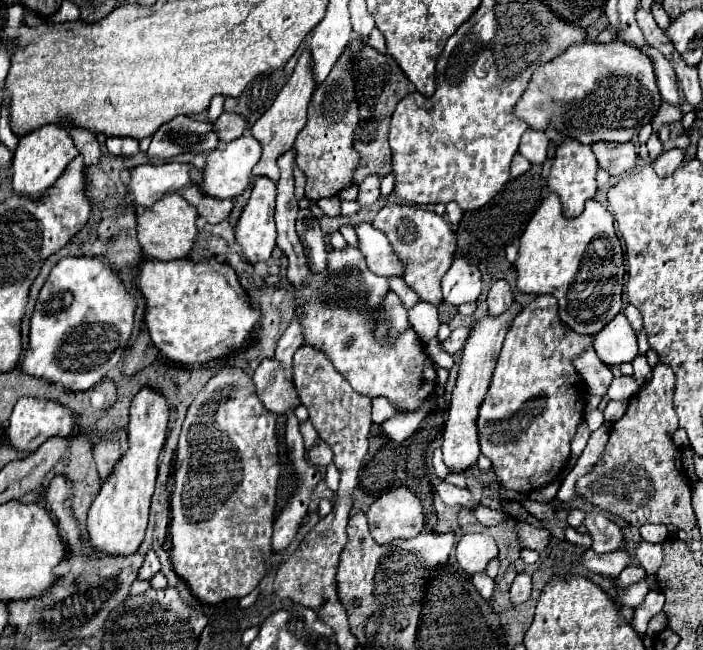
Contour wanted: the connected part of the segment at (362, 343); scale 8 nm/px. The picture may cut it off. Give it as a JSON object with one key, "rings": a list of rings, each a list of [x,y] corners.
{"rings":[[[290,149],[278,157],[280,179],[278,179],[278,197],[276,197],[276,229],[278,229],[278,247],[288,257],[288,279],[294,287],[308,283],[304,291],[304,343],[310,343],[322,349],[334,367],[348,379],[352,389],[370,397],[386,397],[402,411],[418,409],[420,403],[434,391],[436,371],[430,357],[420,349],[420,339],[412,329],[402,333],[396,345],[380,345],[374,341],[374,319],[372,309],[376,311],[382,297],[390,291],[386,277],[374,275],[368,265],[364,265],[364,255],[346,247],[344,251],[328,253],[328,269],[320,275],[314,275],[306,267],[306,257],[298,241],[294,221],[298,213],[298,201],[294,197],[294,161],[296,151]]]}

